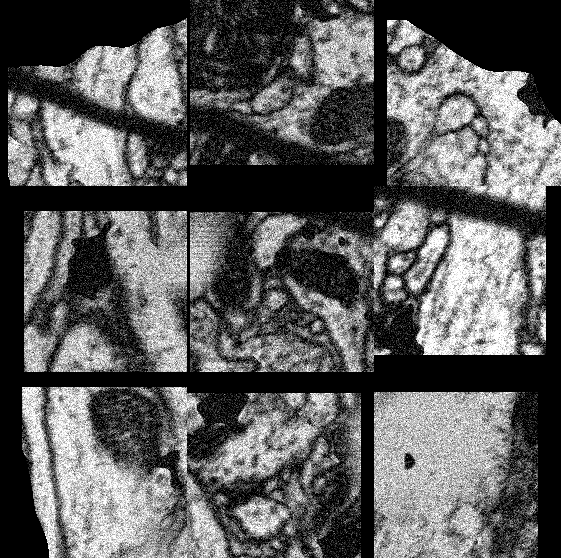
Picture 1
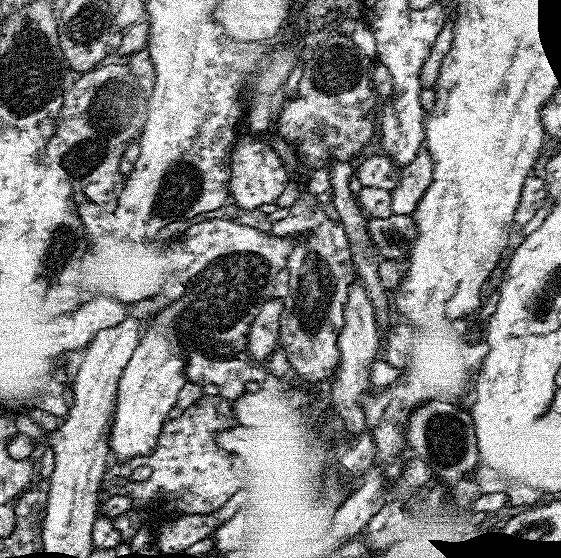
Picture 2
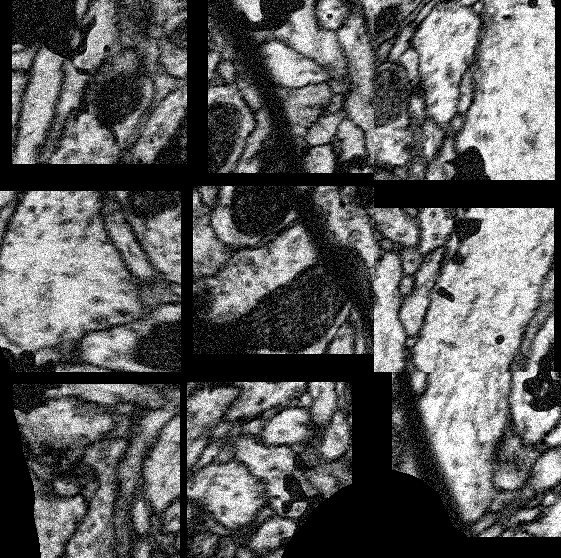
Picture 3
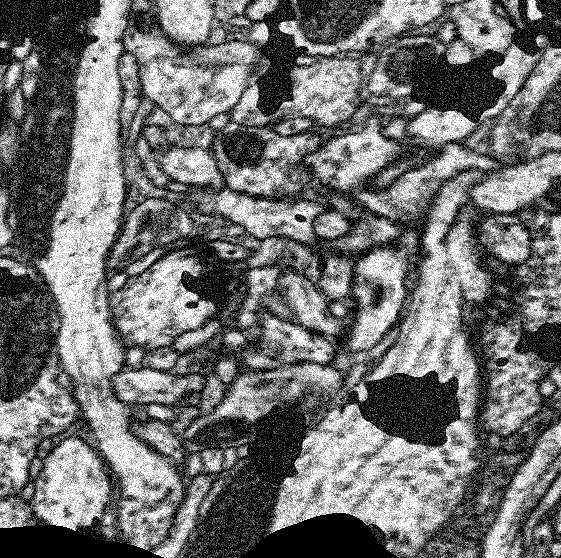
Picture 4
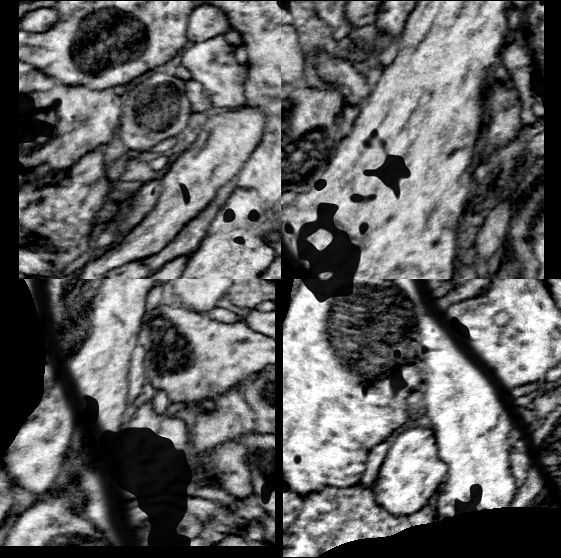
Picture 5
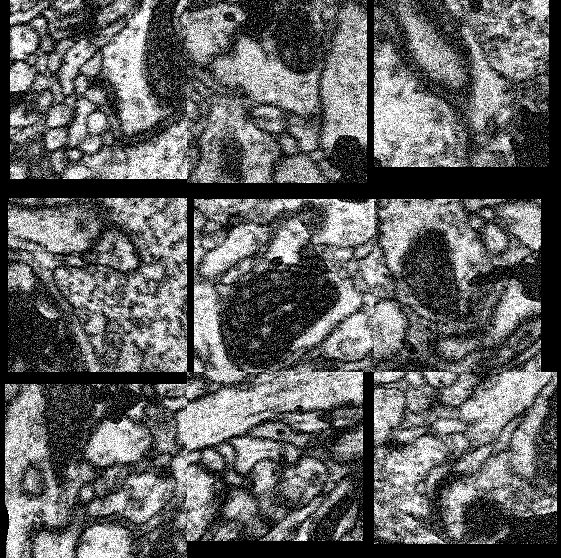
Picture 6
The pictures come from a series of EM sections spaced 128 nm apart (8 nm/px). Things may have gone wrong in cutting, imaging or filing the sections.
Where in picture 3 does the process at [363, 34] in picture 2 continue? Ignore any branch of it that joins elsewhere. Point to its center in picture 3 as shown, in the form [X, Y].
[410, 59]

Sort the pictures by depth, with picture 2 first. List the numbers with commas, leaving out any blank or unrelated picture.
2, 3, 1, 5, 4, 6

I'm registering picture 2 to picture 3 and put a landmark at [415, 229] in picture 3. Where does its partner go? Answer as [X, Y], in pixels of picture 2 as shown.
[380, 164]

